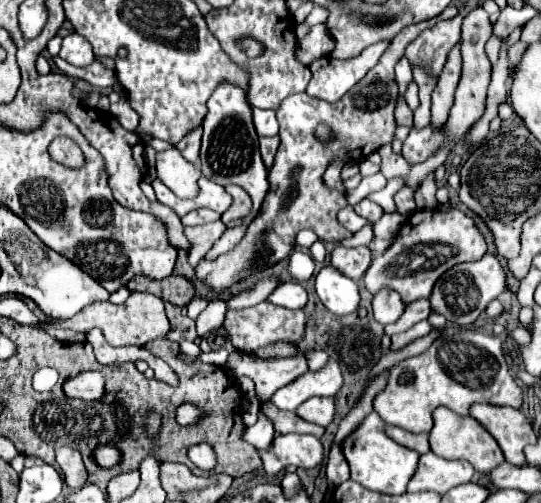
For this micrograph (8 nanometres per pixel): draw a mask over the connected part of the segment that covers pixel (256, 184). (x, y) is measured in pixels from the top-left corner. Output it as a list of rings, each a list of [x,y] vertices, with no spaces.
[[[220,83],[218,89],[208,99],[208,113],[204,117],[204,135],[202,135],[202,149],[200,149],[200,161],[202,161],[202,175],[216,181],[216,183],[236,183],[244,187],[252,197],[252,211],[244,219],[244,225],[250,223],[266,197],[266,167],[262,163],[260,151],[258,151],[258,135],[252,123],[252,107],[248,105],[246,91],[234,83]]]

